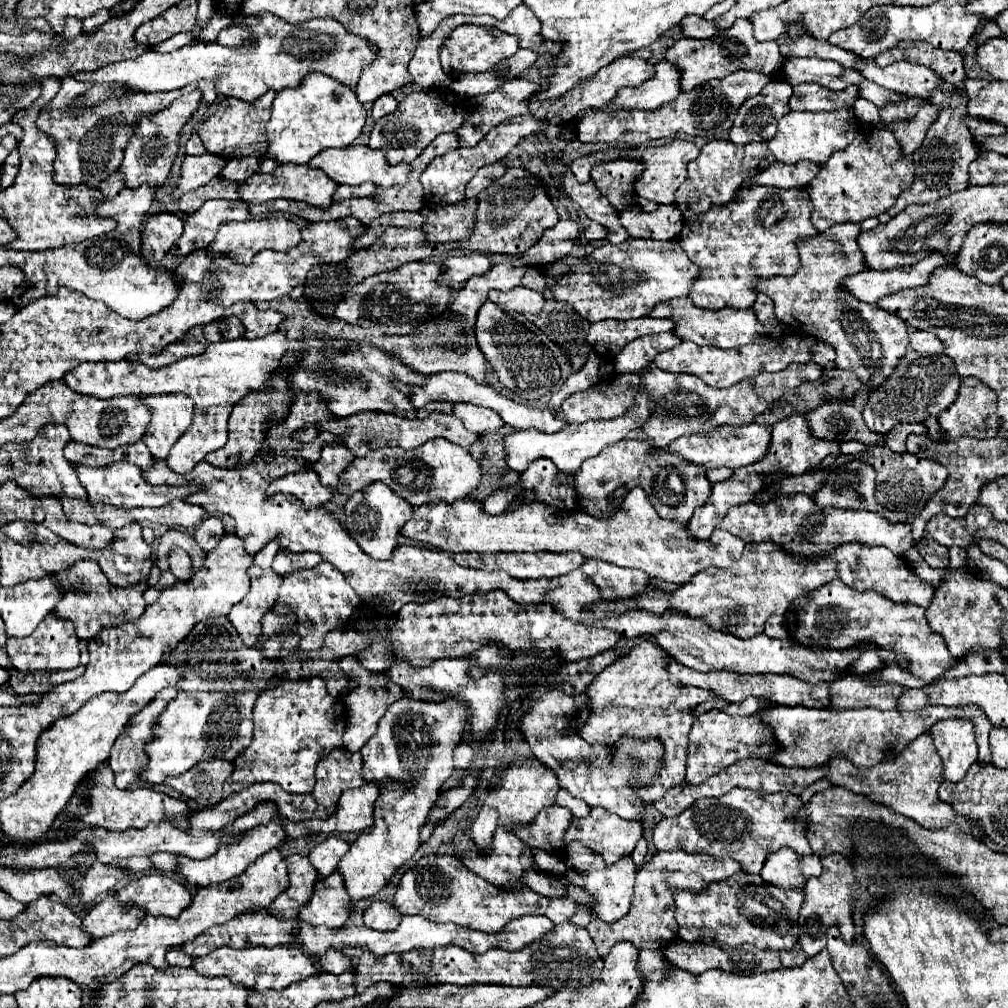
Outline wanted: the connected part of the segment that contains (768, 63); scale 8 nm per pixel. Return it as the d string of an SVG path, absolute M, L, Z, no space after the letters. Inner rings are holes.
M737 19L731 29L719 31L717 39L679 39L667 53L665 59L679 65L683 69L681 77L681 91L691 91L693 87L711 81L711 79L723 79L729 73L735 73L739 69L747 71L759 71L769 75L777 67L783 65L783 57L777 49L775 41L757 41L753 37L753 27L747 19Z

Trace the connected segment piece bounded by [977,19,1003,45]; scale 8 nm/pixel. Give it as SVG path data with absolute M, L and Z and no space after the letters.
M989 19L989 21L985 23L985 27L981 29L981 33L977 33L977 43L983 45L983 43L985 43L987 39L991 39L991 37L1003 37L999 25L997 25L993 19Z

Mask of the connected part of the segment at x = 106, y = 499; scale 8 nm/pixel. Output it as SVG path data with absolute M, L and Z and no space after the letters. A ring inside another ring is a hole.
M115 463L109 467L85 467L85 465L73 465L79 473L79 479L83 487L87 489L87 501L89 503L105 503L113 507L123 507L123 509L133 509L133 507L161 507L173 501L175 497L183 499L189 495L189 487L153 487L147 483L147 477L143 471L131 463Z

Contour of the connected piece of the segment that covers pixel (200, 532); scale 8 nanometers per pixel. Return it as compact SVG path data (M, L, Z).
M211 517L211 519L201 521L201 523L195 527L193 537L195 537L195 541L197 541L197 545L201 547L203 553L211 553L211 551L217 547L219 539L223 537L223 533L225 533L225 531L223 531L221 519L219 519L219 517Z

